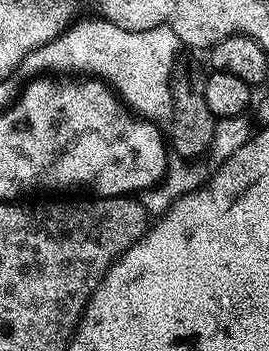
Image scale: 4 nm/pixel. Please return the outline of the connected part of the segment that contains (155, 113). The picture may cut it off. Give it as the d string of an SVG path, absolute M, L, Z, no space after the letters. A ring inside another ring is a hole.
M98 19L68 23L59 36L24 58L17 69L18 75L27 78L32 73L41 74L50 70L61 74L88 74L110 84L123 102L142 117L152 118L157 122L162 121L162 116L163 119L170 117L173 87L171 71L174 70L175 59L181 51L175 29L164 26L130 32L117 27L112 20Z

